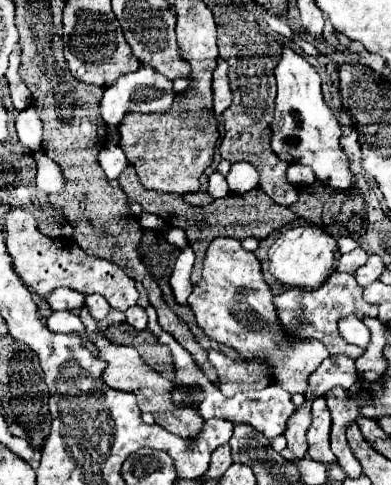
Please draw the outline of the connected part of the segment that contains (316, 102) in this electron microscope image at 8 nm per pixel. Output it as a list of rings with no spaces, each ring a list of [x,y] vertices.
[[[283,46],[283,54],[275,68],[277,76],[277,98],[271,120],[271,148],[287,164],[309,166],[315,178],[335,190],[353,192],[357,186],[355,174],[349,168],[349,158],[339,144],[343,134],[341,124],[329,110],[321,94],[321,78],[317,70],[291,48]]]

